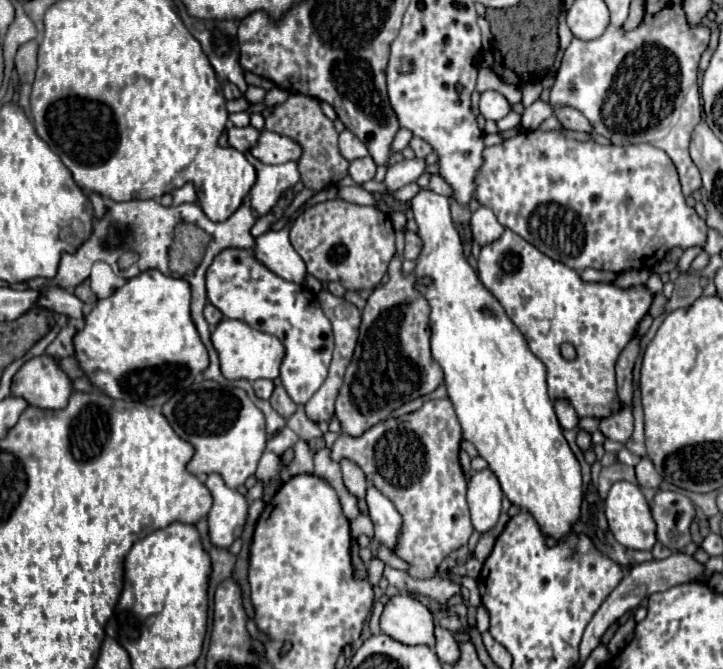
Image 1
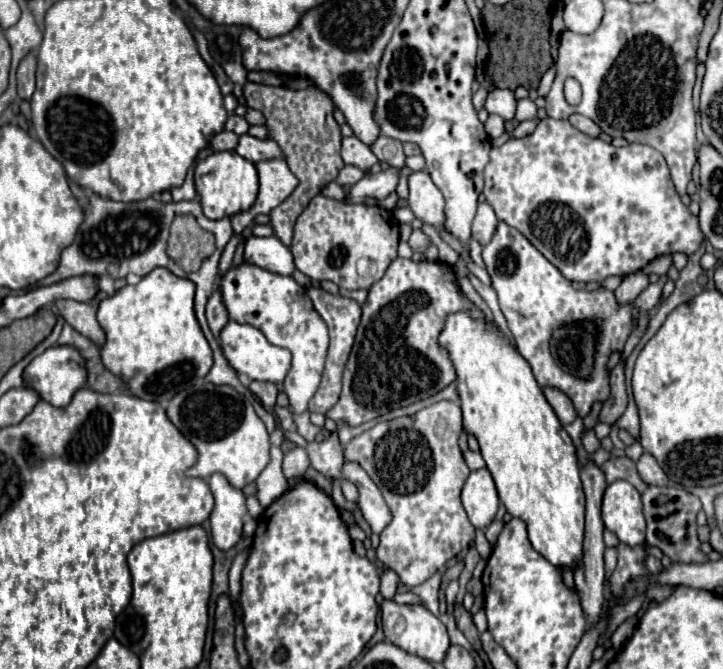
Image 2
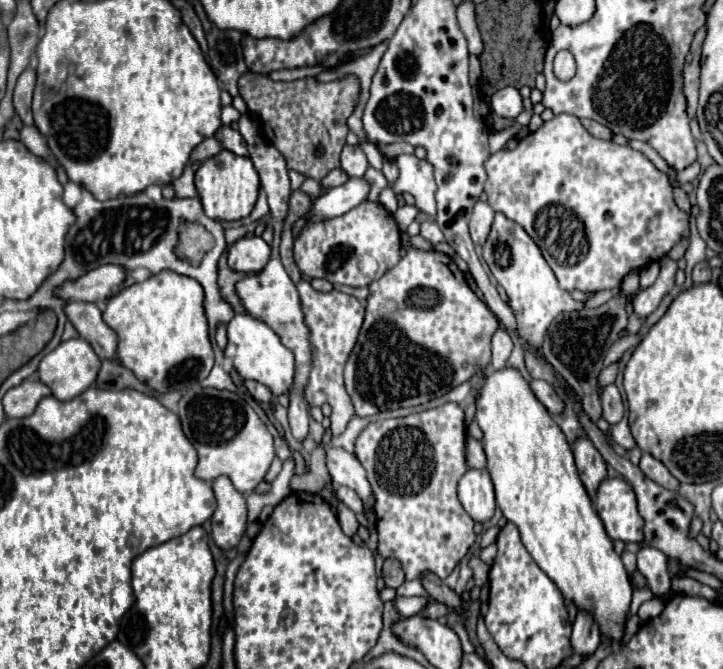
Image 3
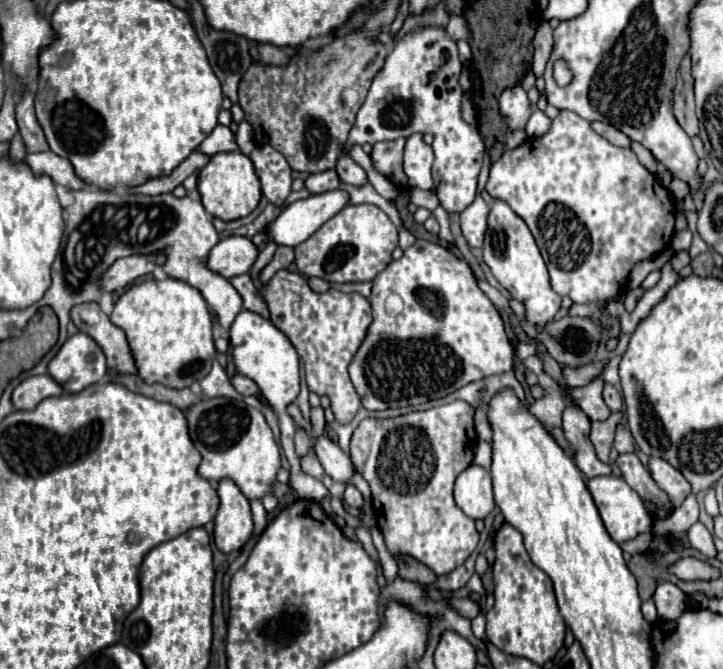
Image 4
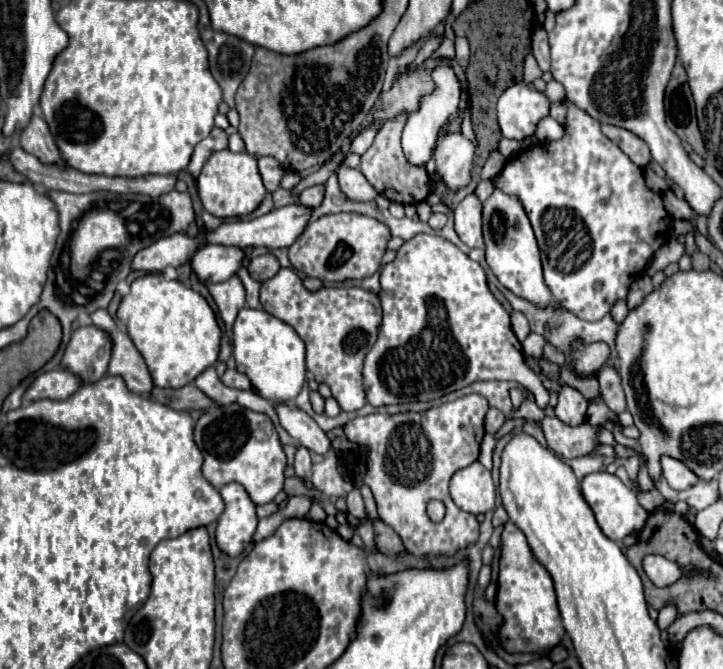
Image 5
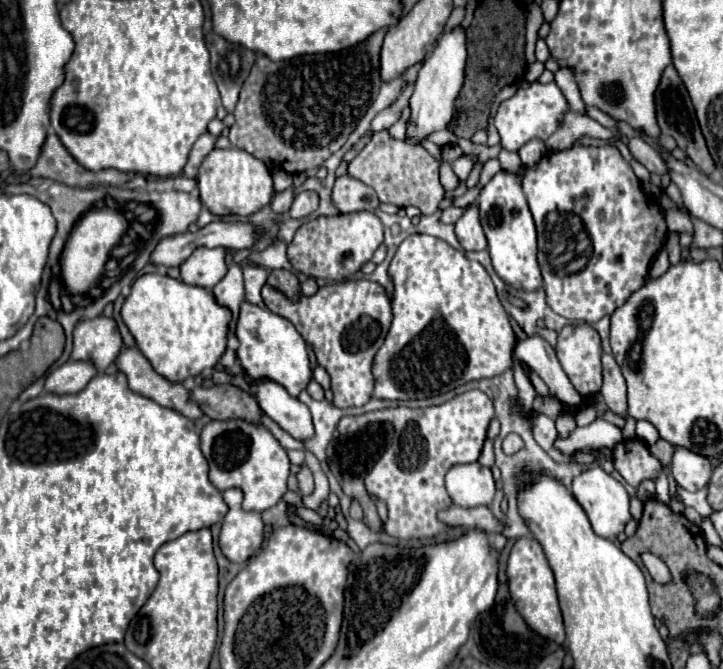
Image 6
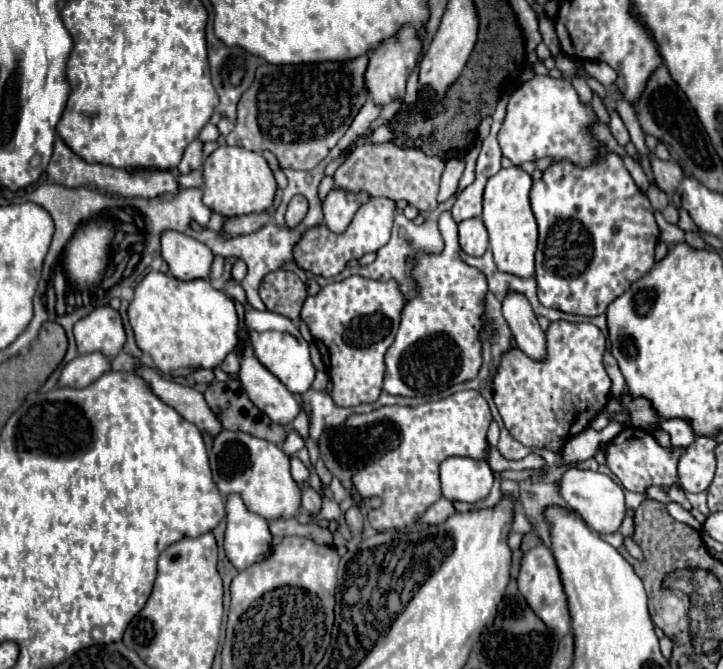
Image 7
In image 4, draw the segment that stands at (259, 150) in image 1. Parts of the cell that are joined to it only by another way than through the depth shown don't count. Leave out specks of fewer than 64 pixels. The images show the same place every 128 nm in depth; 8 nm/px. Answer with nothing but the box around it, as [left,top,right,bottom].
[198,124,238,156]

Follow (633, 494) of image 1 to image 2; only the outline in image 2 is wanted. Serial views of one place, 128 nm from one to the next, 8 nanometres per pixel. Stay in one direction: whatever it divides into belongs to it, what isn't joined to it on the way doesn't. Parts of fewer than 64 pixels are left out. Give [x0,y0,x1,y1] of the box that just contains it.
[602,480,646,546]

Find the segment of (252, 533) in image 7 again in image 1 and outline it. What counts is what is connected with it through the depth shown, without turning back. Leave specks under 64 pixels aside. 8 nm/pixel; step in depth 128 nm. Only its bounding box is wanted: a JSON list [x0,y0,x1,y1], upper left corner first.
[204,474,248,548]

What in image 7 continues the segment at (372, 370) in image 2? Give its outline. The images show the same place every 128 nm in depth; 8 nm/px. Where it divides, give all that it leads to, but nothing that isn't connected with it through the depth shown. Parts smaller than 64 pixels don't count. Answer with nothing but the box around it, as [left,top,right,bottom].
[384,212,488,396]

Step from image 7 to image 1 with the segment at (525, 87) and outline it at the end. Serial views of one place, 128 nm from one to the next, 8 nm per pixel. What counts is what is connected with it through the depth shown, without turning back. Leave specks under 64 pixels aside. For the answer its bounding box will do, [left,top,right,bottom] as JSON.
[478,90,510,120]

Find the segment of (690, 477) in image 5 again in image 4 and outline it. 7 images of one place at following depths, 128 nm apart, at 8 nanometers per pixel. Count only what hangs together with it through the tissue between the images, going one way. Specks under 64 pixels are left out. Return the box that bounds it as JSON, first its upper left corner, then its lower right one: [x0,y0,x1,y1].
[648,458,690,508]

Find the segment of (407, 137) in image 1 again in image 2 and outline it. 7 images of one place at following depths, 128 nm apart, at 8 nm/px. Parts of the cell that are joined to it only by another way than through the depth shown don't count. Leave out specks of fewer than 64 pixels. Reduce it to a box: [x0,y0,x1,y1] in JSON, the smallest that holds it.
[372,136,404,168]

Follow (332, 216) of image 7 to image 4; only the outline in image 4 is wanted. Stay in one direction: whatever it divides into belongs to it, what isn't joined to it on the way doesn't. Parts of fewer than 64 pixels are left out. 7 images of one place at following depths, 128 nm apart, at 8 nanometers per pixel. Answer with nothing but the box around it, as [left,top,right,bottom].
[336,152,366,186]

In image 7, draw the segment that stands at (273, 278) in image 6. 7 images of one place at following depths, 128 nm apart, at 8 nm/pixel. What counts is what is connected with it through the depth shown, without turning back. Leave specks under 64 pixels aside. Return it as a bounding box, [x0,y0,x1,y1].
[260,270,308,322]

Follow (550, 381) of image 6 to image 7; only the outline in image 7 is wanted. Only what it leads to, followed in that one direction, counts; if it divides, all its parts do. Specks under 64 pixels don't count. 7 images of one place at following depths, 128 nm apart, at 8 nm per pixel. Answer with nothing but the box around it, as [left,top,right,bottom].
[502,294,546,360]

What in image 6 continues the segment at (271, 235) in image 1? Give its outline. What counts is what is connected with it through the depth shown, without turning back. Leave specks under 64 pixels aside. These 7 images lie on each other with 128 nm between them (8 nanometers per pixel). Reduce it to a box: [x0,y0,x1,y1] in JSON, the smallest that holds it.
[180,248,226,288]

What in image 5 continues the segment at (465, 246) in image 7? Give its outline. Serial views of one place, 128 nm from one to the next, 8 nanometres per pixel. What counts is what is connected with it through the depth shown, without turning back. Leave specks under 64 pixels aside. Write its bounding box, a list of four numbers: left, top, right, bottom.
[454,192,484,248]

